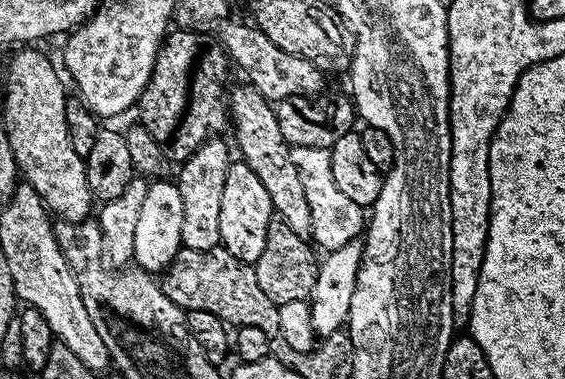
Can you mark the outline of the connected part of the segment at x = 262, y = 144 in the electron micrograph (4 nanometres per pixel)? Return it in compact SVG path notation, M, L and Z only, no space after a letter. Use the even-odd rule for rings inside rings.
M235 85L227 93L227 117L231 122L231 129L233 125L234 135L237 136L240 160L251 167L251 171L255 171L255 176L263 183L267 195L271 195L274 214L283 223L287 223L287 227L291 227L295 235L308 238L313 231L311 207L307 207L307 195L303 192L299 171L295 163L291 163L291 146L283 139L283 131L279 131L277 110L253 85Z

